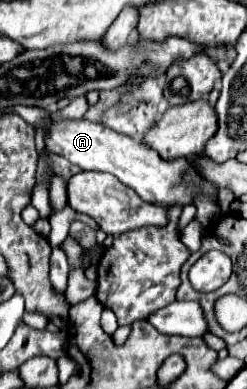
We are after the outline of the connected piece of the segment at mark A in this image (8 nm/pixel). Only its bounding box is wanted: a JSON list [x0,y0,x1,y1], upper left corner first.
[43,115,217,207]

